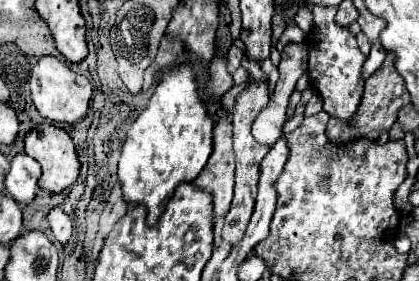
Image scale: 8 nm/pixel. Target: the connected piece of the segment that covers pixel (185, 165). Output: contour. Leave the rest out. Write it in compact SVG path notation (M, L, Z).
M179 66L161 76L149 106L131 124L119 158L123 200L147 208L147 224L155 226L181 182L193 182L211 156L213 120L203 106L191 66Z

